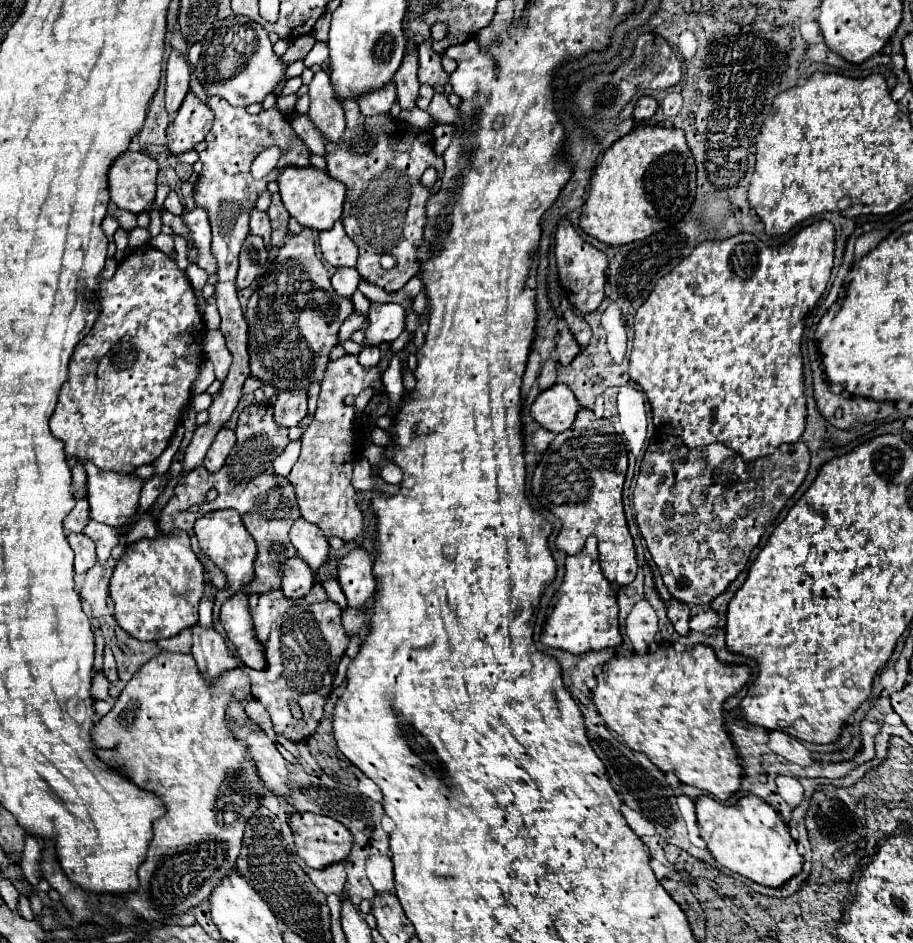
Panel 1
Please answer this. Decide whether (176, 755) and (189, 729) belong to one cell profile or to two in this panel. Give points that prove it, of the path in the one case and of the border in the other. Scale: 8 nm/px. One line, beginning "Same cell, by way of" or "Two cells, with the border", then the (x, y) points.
Same cell, by way of (182, 742)

